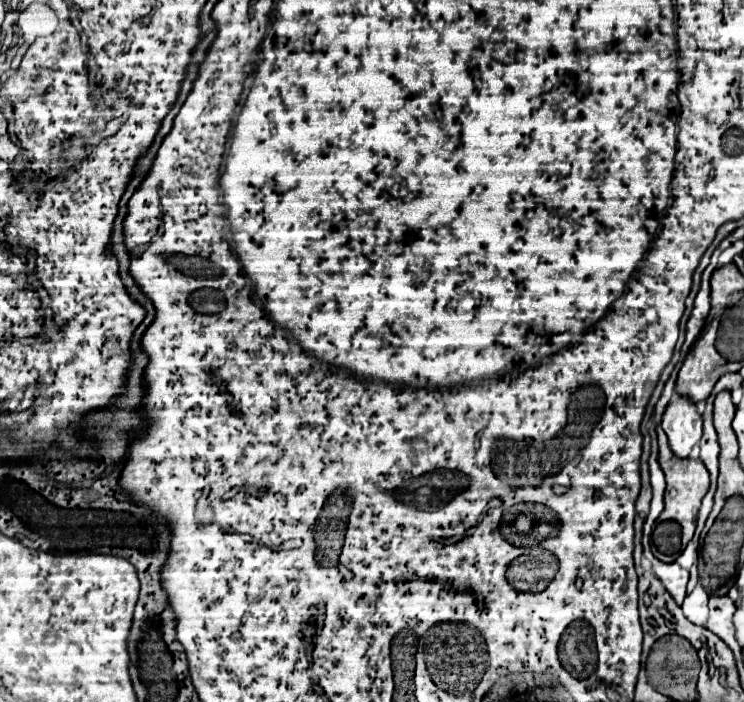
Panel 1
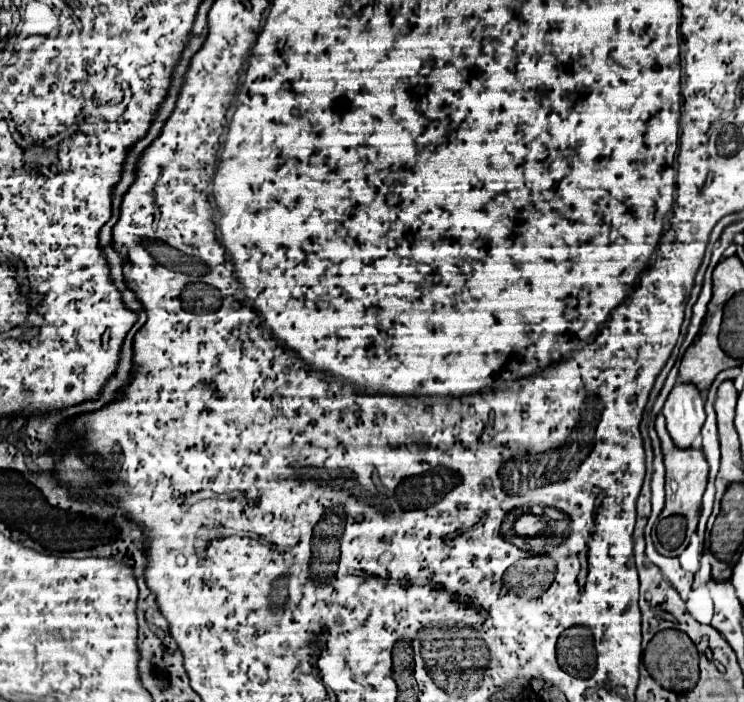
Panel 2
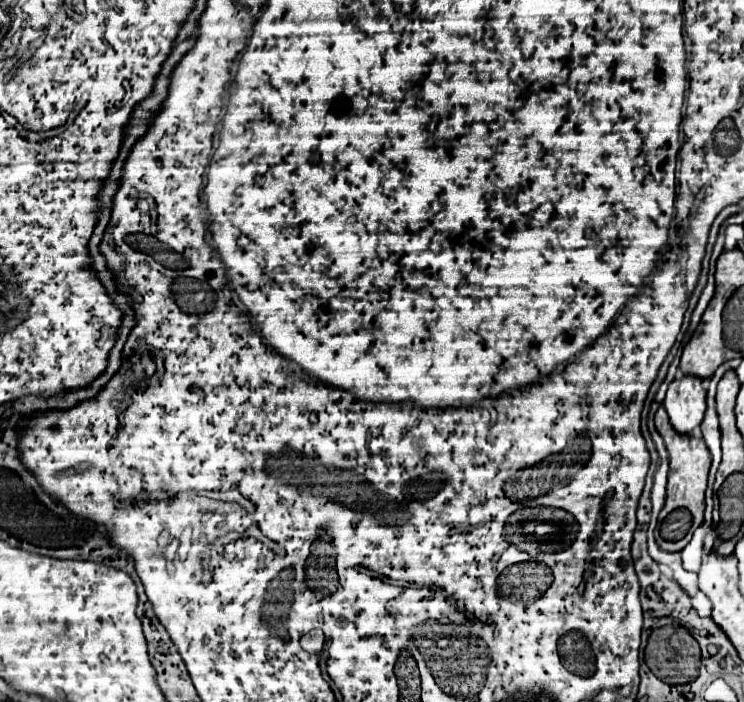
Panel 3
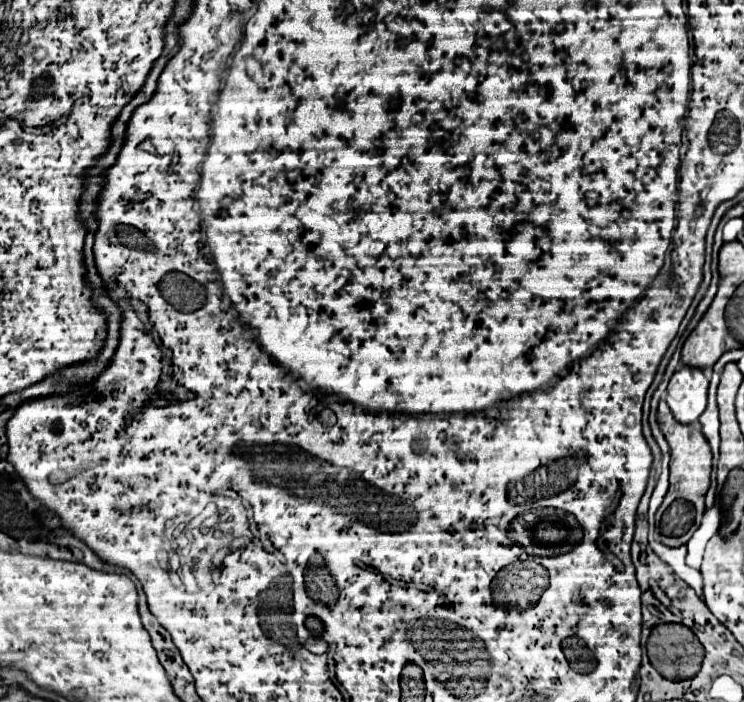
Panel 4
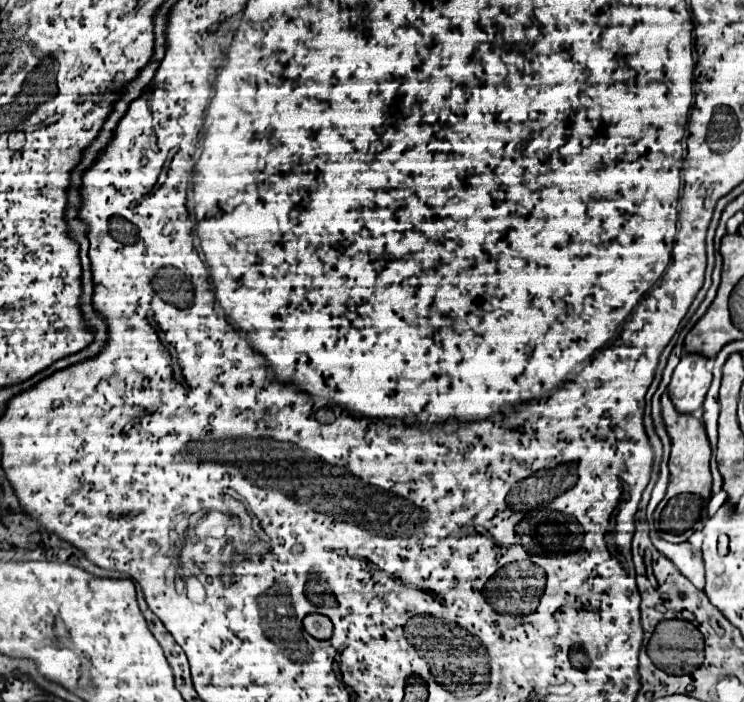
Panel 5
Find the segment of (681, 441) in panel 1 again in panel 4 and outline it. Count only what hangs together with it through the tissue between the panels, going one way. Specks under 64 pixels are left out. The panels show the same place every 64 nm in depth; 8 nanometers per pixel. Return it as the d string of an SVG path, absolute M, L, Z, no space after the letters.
M682 366L670 380L666 402L680 424L694 424L706 408L708 378L704 370Z

